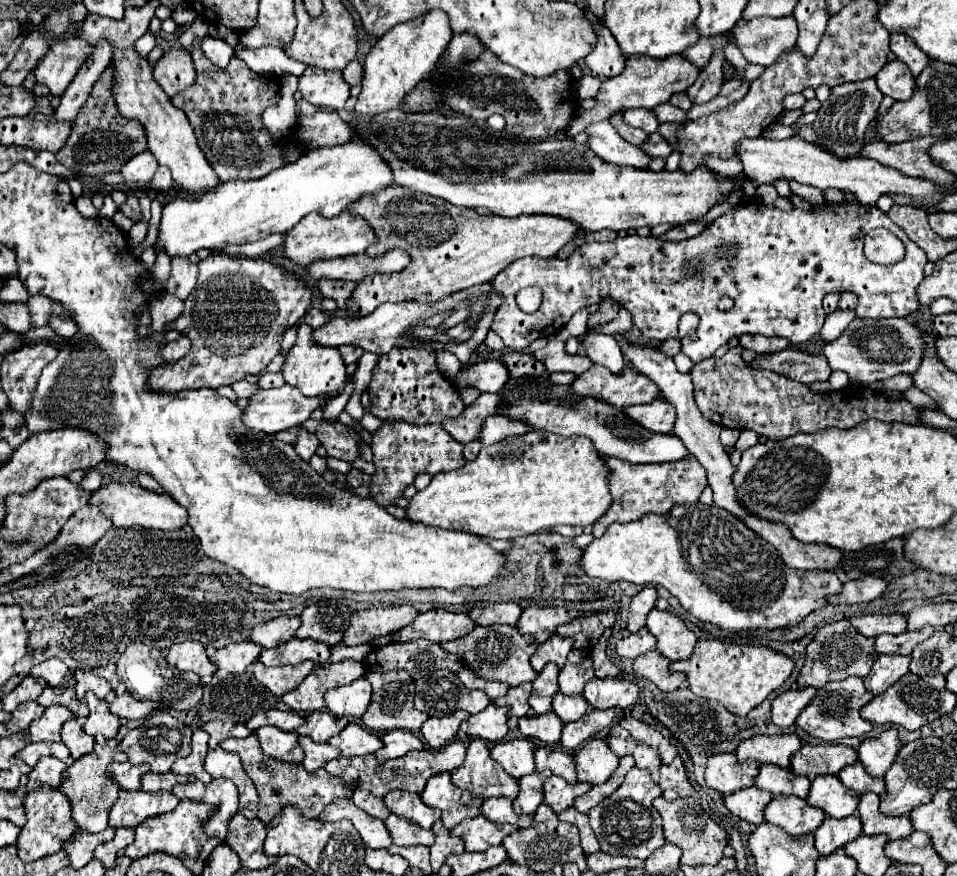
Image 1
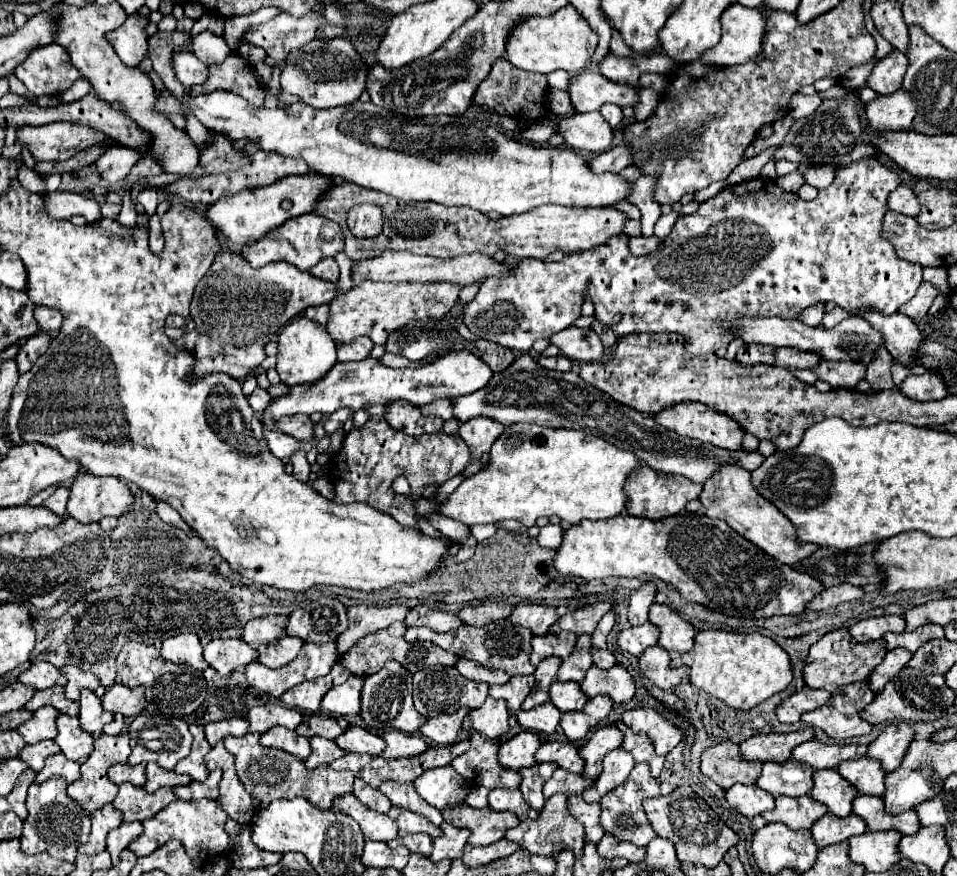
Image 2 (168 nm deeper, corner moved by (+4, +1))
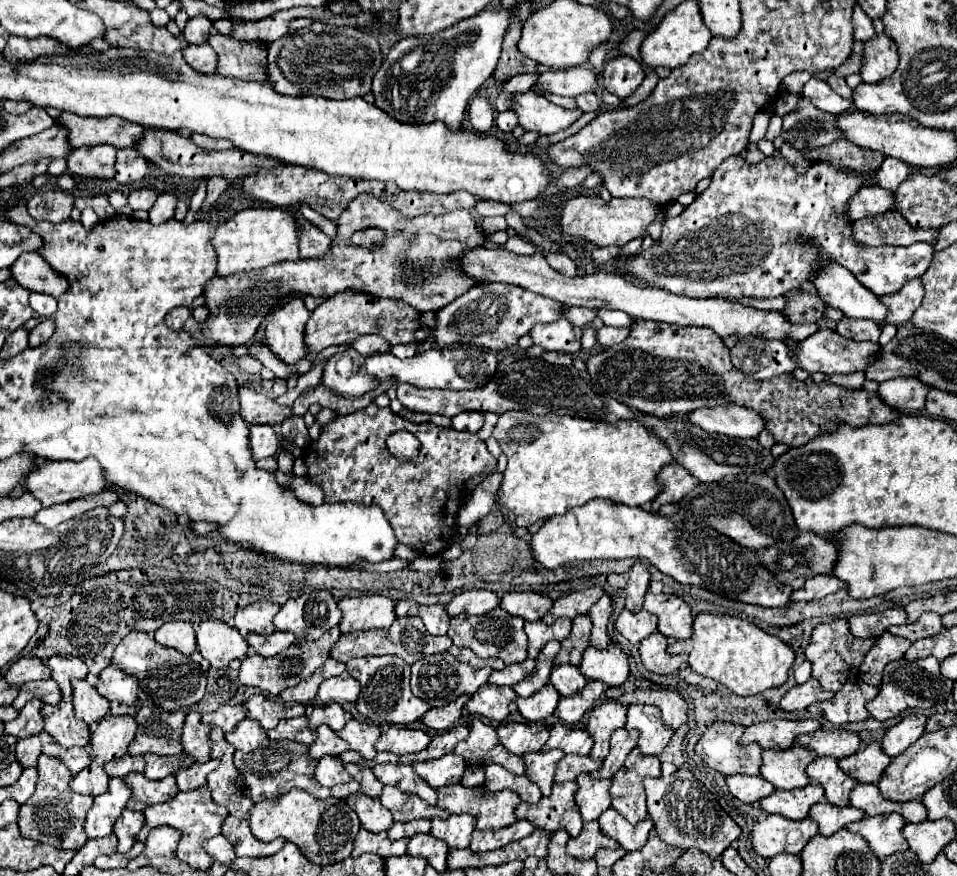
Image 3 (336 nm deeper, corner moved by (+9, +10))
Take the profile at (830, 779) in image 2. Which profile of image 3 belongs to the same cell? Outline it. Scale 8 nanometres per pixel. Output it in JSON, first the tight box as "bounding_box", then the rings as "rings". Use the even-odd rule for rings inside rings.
{"bounding_box":[806,758,858,806],"rings":[[[816,758],[812,764],[808,764],[806,772],[810,776],[810,782],[824,788],[828,802],[832,802],[834,806],[848,806],[850,790],[858,782],[844,774],[834,758]]]}

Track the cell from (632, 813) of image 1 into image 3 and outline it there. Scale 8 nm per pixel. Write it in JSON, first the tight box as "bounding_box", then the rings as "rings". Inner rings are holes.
{"bounding_box":[610,748,660,824],"rings":[[[634,748],[626,762],[622,764],[622,768],[616,772],[616,776],[612,778],[612,786],[610,786],[610,796],[612,796],[612,808],[616,812],[620,812],[630,824],[638,824],[640,820],[648,818],[646,814],[646,794],[644,794],[644,784],[642,780],[650,776],[650,778],[658,778],[660,776],[660,760],[652,758],[652,756],[642,756],[638,748]]]}

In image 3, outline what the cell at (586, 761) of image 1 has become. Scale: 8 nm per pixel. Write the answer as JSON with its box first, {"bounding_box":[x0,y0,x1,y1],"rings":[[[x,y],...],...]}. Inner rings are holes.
{"bounding_box":[588,700,626,760],"rings":[[[604,700],[592,708],[588,718],[588,732],[594,738],[590,756],[604,760],[610,746],[610,734],[626,724],[626,706],[616,700]]]}

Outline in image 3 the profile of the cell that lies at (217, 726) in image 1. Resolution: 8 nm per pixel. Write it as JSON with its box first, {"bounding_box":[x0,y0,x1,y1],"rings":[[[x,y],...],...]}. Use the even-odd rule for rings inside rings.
{"bounding_box":[202,706,246,732],"rings":[[[222,706],[218,708],[216,712],[210,712],[210,714],[204,714],[202,720],[204,724],[212,726],[212,728],[222,728],[224,732],[232,732],[234,726],[246,718],[246,706]]]}

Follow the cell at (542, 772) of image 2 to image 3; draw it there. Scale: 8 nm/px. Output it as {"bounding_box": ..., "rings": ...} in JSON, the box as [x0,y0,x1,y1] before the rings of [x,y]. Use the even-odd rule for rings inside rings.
{"bounding_box":[522,750,564,796],"rings":[[[548,750],[548,752],[532,752],[524,754],[522,762],[526,766],[526,776],[530,776],[532,782],[538,784],[542,796],[550,796],[552,788],[552,776],[556,770],[556,762],[564,756],[560,750]]]}

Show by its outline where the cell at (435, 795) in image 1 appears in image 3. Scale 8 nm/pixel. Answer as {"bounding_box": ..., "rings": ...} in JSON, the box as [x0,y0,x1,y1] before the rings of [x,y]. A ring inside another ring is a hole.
{"bounding_box":[412,754,466,790],"rings":[[[446,754],[438,760],[428,760],[428,762],[414,762],[412,764],[414,772],[430,784],[430,788],[438,790],[442,786],[450,784],[460,784],[462,774],[466,770],[466,762],[458,754]]]}

